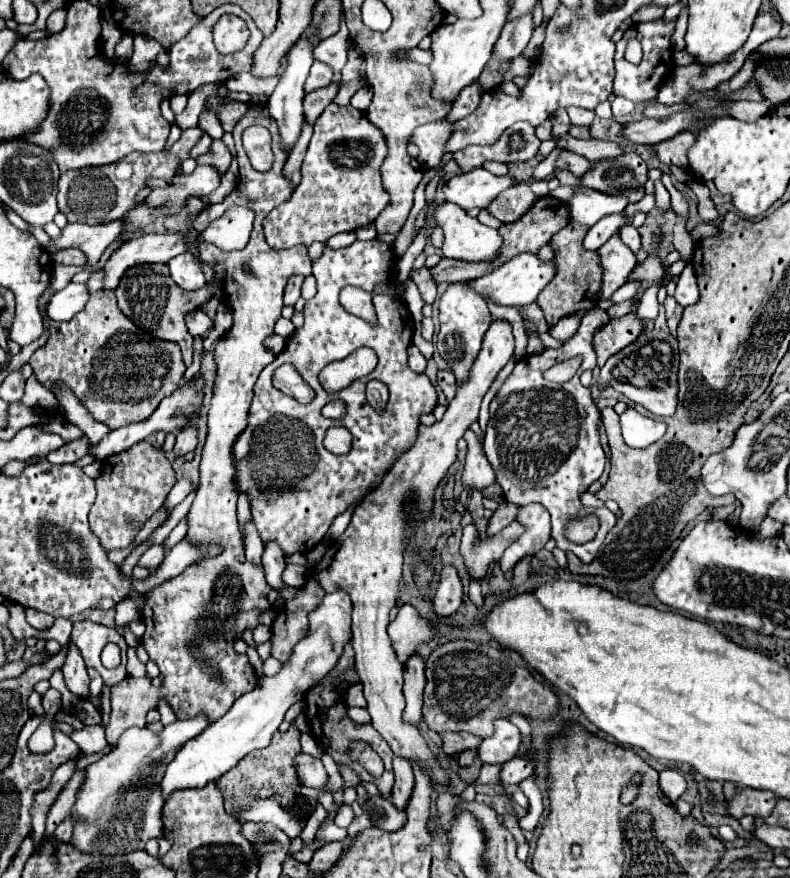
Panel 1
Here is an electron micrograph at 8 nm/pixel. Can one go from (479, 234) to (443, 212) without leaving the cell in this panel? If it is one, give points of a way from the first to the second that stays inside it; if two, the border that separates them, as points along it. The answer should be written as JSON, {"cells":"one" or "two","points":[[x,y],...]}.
{"cells":"one","points":[[476,241]]}

